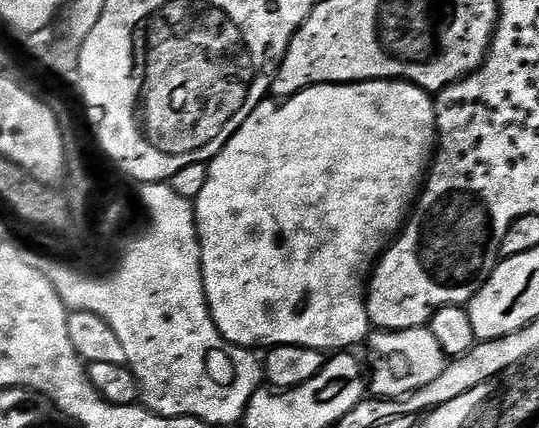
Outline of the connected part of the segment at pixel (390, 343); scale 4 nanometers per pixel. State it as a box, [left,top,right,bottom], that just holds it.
[365,326,449,400]

